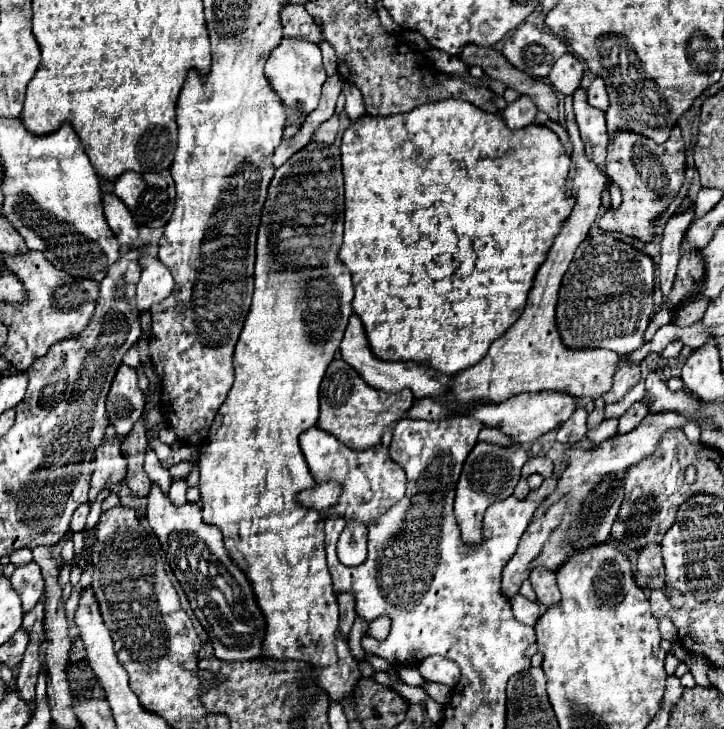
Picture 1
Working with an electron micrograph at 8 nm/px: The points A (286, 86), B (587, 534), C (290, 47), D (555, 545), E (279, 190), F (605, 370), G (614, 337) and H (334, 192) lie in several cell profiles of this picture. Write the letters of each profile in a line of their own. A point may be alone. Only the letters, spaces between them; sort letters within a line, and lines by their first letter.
A C
B D
E H
F
G

